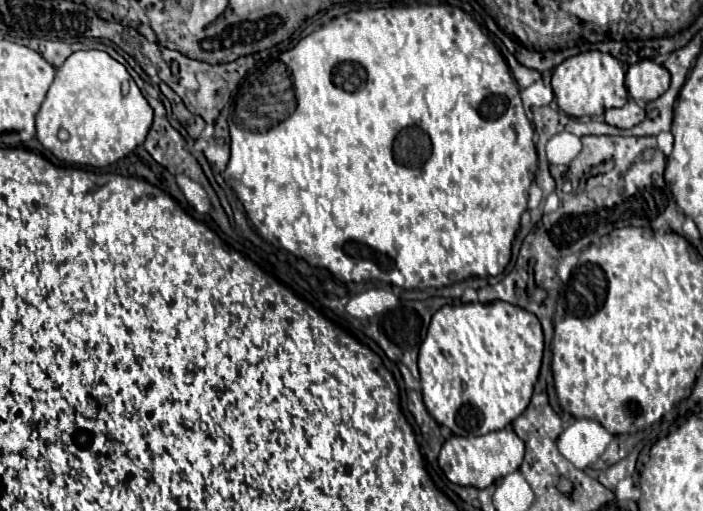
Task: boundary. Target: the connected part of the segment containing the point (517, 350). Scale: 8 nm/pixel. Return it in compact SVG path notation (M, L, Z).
M501 300L443 306L433 314L419 348L425 408L453 434L501 430L527 408L543 350L543 332L537 316L519 306Z

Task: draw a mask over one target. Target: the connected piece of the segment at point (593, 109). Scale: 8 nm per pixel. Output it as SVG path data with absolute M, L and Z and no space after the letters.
M599 50L581 52L563 60L553 76L551 76L553 94L557 106L573 118L581 116L601 116L609 108L621 108L627 102L627 88L625 88L625 72L621 62L611 54L603 54Z

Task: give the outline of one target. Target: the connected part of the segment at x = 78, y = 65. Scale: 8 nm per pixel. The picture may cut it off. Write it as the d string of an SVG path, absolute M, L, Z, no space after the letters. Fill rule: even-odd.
M79 50L73 52L55 72L55 80L37 112L39 122L35 118L37 126L37 140L61 162L69 164L83 164L83 166L95 166L103 168L109 166L129 152L133 152L139 144L143 144L151 122L153 122L153 108L145 100L143 92L127 72L127 68L111 58L103 50ZM59 130L65 130L69 134L67 140L59 138Z

